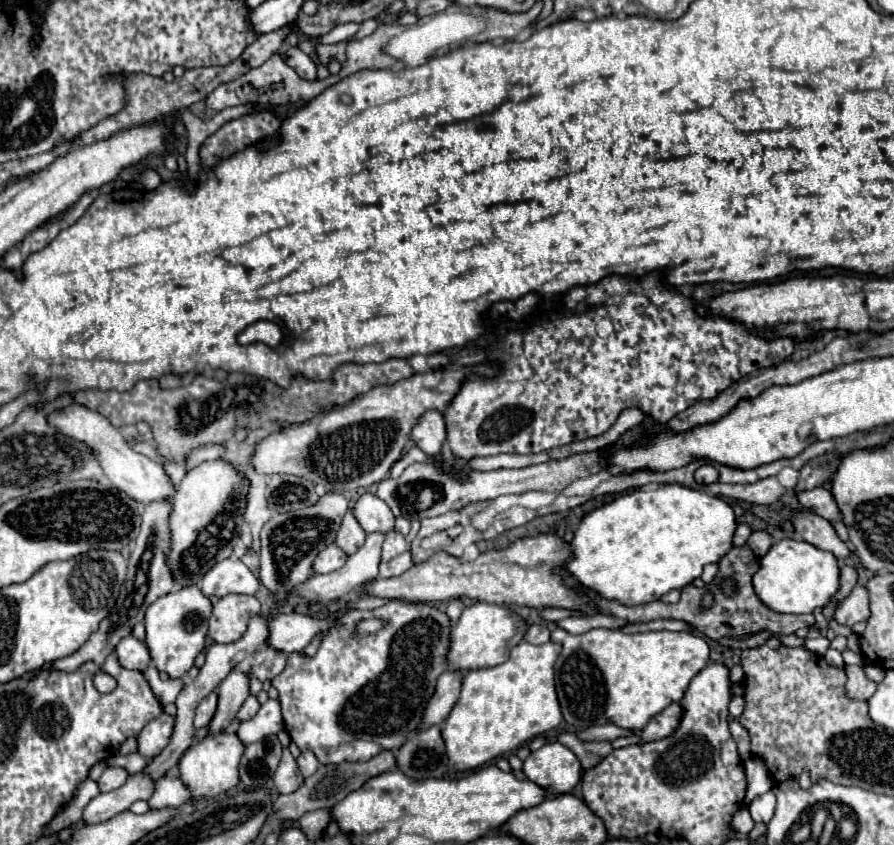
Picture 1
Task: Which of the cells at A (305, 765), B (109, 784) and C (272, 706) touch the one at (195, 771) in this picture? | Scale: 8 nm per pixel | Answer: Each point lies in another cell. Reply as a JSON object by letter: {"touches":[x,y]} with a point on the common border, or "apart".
{"A":"apart","B":"apart","C":{"touches":[239,740]}}

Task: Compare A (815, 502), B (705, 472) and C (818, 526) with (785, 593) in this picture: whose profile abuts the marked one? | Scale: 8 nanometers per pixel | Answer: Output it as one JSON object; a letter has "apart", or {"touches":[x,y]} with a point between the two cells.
{"A":"apart","B":"apart","C":{"touches":[819,548]}}

